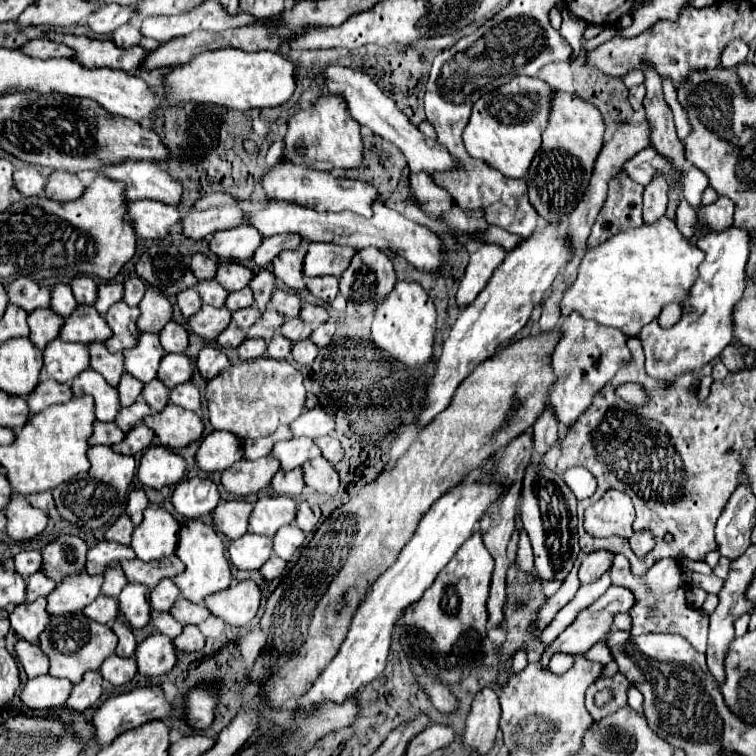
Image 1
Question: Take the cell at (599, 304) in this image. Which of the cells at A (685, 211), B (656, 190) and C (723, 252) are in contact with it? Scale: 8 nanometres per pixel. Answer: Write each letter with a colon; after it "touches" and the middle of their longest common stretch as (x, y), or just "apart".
A: touches (679, 230)
B: touches (655, 223)
C: touches (698, 273)

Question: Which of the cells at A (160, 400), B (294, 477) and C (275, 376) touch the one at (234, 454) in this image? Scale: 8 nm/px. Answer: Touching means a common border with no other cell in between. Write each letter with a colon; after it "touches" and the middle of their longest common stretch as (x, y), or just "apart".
A: apart
B: apart
C: touches (230, 432)

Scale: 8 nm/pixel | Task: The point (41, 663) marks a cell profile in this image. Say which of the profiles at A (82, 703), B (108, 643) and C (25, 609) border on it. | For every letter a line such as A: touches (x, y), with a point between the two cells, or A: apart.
A: apart
B: touches (45, 656)
C: touches (27, 640)

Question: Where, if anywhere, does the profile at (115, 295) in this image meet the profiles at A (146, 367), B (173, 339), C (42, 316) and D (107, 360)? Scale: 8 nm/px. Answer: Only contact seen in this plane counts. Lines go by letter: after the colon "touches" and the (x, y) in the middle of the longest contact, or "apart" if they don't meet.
A: apart
B: apart
C: apart
D: apart

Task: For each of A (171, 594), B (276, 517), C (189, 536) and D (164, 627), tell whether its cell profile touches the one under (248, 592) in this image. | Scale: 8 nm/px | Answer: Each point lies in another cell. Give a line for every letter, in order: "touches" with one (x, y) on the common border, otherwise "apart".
A: apart
B: apart
C: touches (217, 591)
D: apart

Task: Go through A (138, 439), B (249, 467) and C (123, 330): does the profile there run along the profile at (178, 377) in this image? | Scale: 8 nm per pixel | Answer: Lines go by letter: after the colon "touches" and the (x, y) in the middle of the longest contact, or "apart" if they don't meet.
A: apart
B: apart
C: apart

